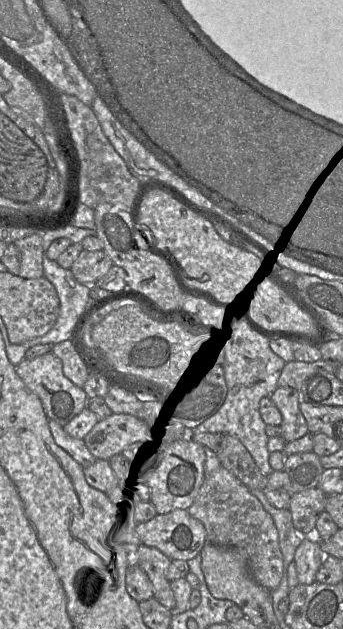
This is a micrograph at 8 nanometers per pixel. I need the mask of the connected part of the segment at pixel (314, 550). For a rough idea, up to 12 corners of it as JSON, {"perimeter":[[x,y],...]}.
{"perimeter":[[314,535],[303,538],[294,556],[301,585],[316,582],[325,556]]}

